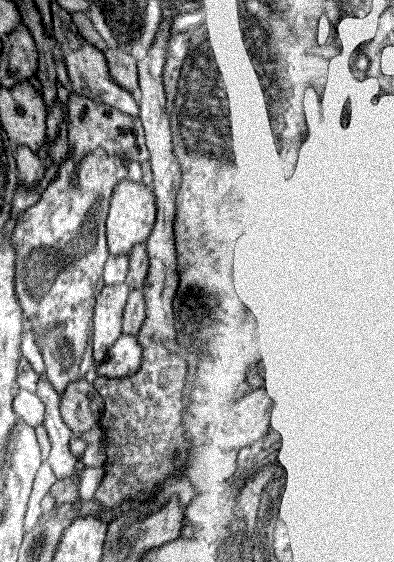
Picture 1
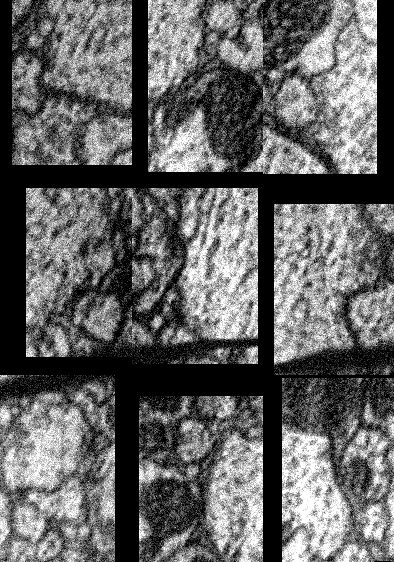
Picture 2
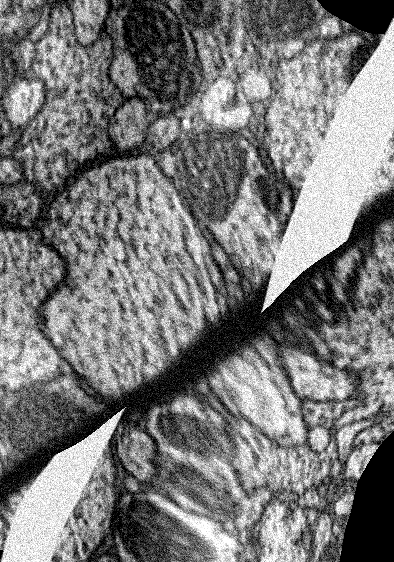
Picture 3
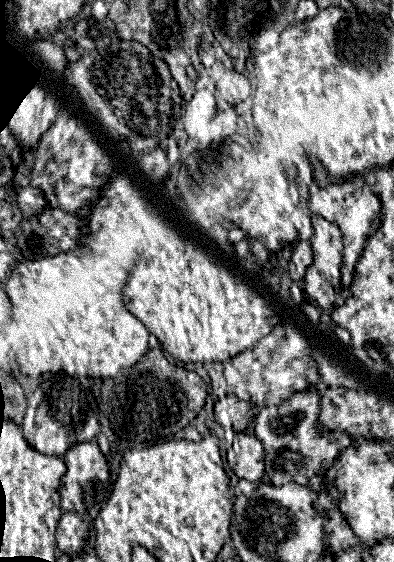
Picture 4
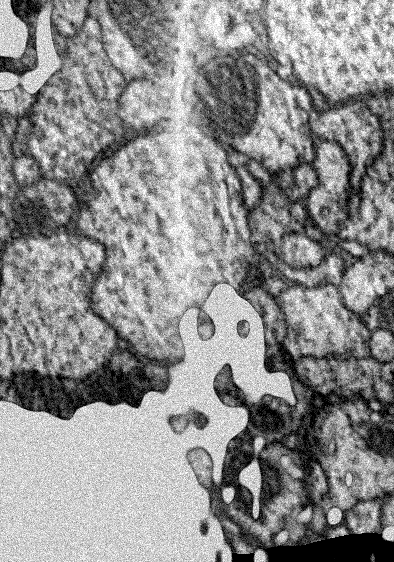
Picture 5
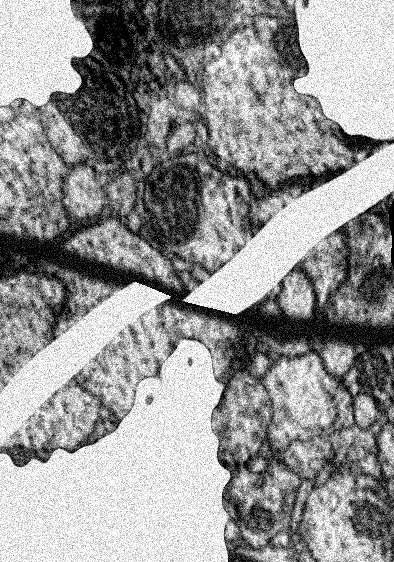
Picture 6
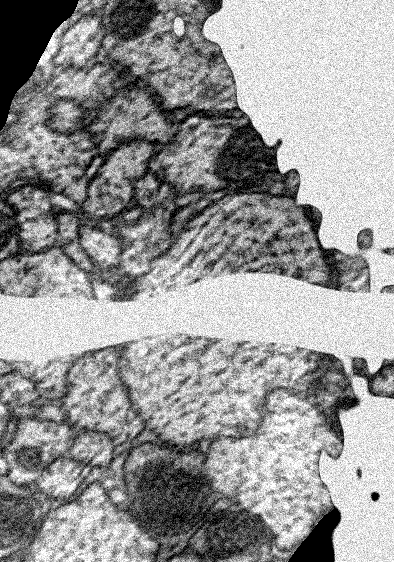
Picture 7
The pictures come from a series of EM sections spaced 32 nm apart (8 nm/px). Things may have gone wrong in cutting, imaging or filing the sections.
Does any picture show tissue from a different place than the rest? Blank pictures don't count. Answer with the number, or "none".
1

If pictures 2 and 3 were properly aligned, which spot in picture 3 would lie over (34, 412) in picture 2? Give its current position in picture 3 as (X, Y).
(294, 511)

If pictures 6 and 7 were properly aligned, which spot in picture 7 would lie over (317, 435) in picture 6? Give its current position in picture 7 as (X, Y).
(12, 366)

